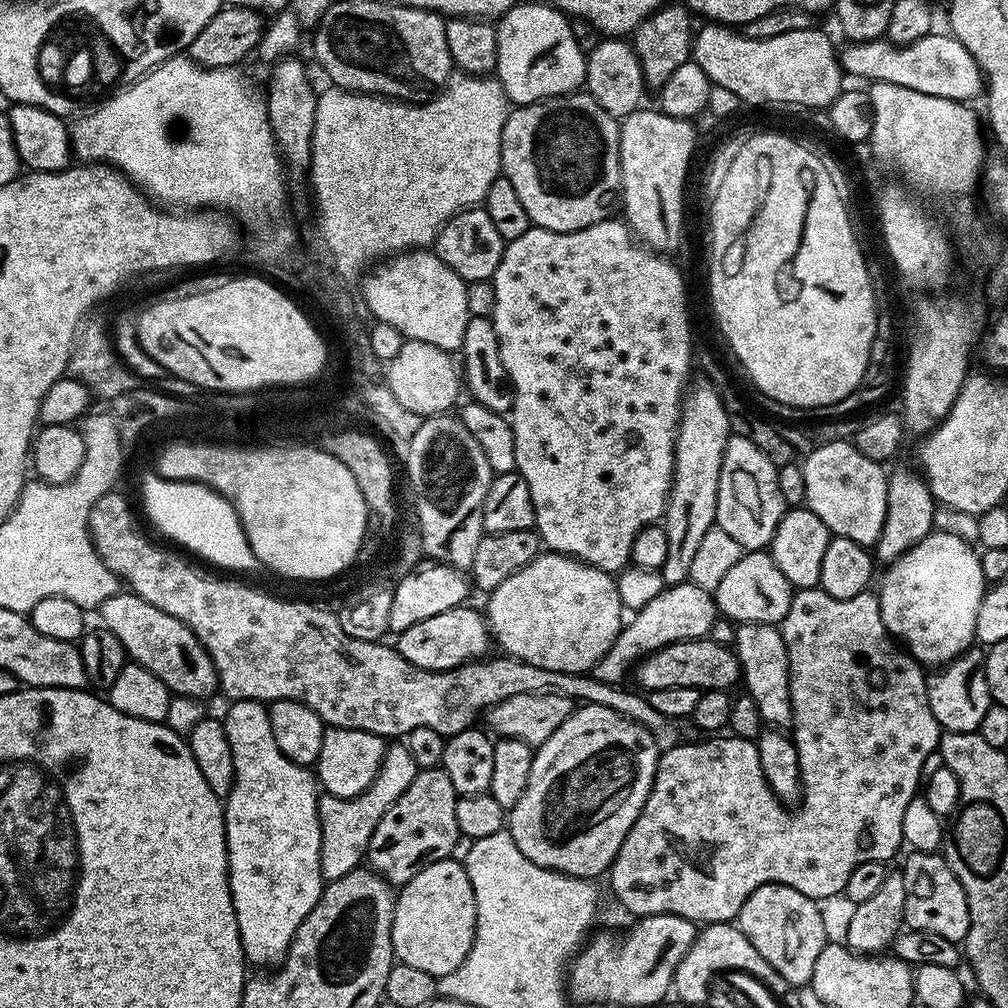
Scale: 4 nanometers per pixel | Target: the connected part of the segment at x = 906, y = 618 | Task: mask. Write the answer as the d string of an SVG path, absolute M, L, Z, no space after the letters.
M933 530L926 538L922 538L922 542L906 550L885 568L888 569L880 580L880 588L878 587L882 622L888 633L899 641L920 665L943 666L973 647L976 640L978 606L982 606L986 581L982 574L980 552L969 541L949 532Z

